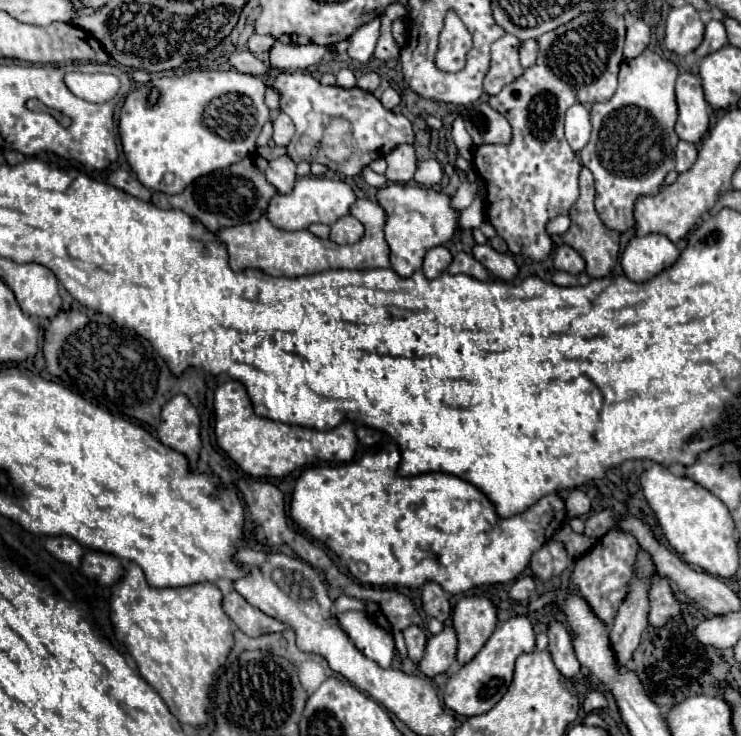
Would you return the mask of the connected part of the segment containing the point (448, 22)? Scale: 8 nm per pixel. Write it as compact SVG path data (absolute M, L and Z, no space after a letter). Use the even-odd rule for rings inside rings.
M450 10L444 18L444 28L440 32L440 46L436 50L436 66L444 72L458 72L466 66L466 56L472 48L472 34L460 22L458 14Z

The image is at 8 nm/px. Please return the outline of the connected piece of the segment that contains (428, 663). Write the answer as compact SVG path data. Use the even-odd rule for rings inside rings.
M448 626L428 640L426 654L418 666L428 678L434 678L442 672L448 672L454 660L456 660L456 632L452 626Z

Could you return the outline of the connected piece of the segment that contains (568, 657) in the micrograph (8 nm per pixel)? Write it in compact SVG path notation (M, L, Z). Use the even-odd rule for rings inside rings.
M552 620L550 622L550 628L548 628L548 652L558 668L558 672L564 676L564 678L572 678L574 674L580 672L580 662L576 658L576 652L574 652L574 646L572 646L572 636L568 632L568 628L558 622L558 620Z

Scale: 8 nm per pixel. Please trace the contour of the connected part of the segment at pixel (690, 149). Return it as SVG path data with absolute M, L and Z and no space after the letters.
M680 140L678 148L676 148L676 172L688 170L694 164L696 154L698 154L698 150L696 150L696 146L692 142Z

